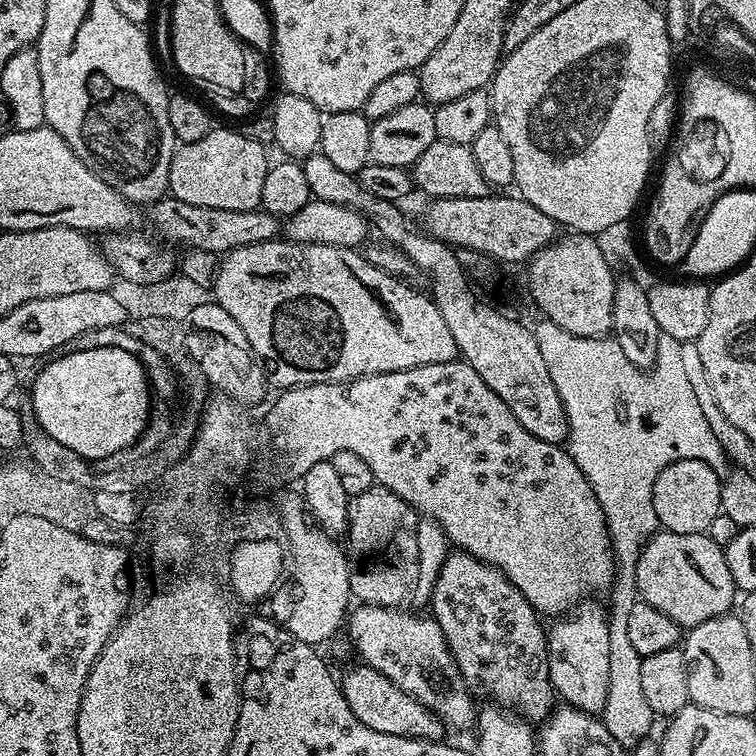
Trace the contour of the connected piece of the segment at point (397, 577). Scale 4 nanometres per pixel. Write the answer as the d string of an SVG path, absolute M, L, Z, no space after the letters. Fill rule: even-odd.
M373 485L370 490L364 491L360 495L356 495L349 499L348 503L348 531L346 533L347 539L350 538L350 546L348 545L350 551L350 562L351 562L351 578L350 586L352 596L363 604L370 605L380 605L383 608L399 608L405 607L407 601L409 602L415 597L417 582L418 582L418 542L417 542L417 522L419 520L419 515L416 510L412 508L406 501L399 498L398 495L390 491L389 488L384 488L380 485Z

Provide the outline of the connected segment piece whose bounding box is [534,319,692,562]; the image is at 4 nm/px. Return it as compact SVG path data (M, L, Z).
M541 319L539 323L534 328L538 350L542 350L546 370L550 370L550 378L558 390L558 398L562 398L568 419L566 450L586 474L604 510L608 532L612 536L614 559L638 562L646 541L658 528L652 501L658 474L674 462L692 460L692 432L676 432L676 428L688 428L688 424L684 424L684 412L680 412L680 416L676 416L676 412L664 412L664 408L656 412L656 400L676 396L676 384L672 384L672 376L668 376L668 372L664 372L664 380L660 380L660 372L654 368L645 370L634 366L634 362L622 354L615 339L603 336L582 338L578 334L570 334L570 330L562 330L562 326L549 320Z

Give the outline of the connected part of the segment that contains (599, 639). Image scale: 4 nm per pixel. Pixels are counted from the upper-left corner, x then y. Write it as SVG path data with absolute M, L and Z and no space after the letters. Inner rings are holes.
M584 602L572 609L563 618L557 619L553 628L547 629L548 637L548 673L555 695L560 696L567 707L577 708L589 714L600 714L607 704L609 689L610 630L605 609L593 602Z

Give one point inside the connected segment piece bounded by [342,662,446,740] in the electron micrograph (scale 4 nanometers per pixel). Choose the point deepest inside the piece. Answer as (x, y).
(377, 702)

